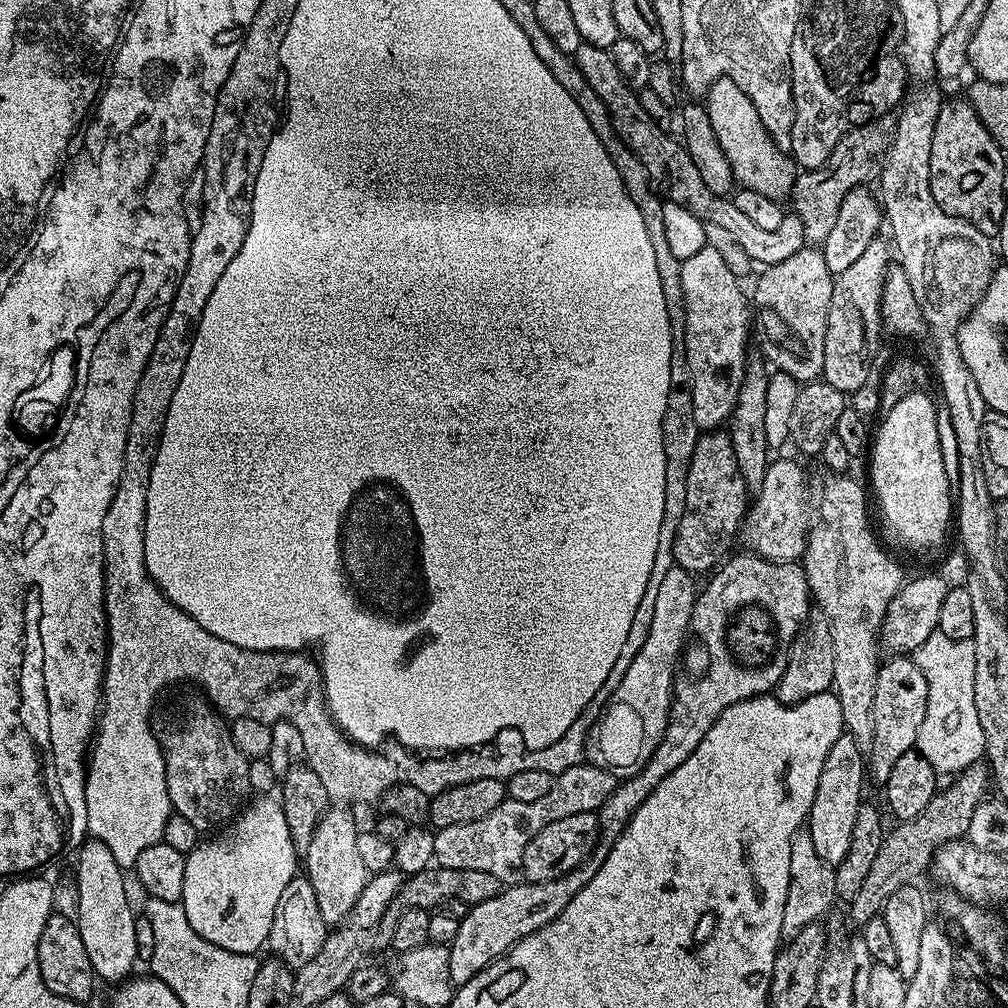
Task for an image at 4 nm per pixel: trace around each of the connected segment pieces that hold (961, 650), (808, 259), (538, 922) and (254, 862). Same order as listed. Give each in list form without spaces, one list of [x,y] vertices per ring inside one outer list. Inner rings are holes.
[[[937,630],[930,634],[930,638],[926,638],[926,642],[922,642],[922,646],[914,653],[914,659],[928,687],[926,718],[922,718],[922,730],[918,730],[915,751],[920,752],[936,772],[958,774],[984,756],[982,722],[978,722],[978,710],[974,710],[974,646],[971,640],[946,638],[946,634]]]
[[[805,246],[798,254],[790,254],[786,262],[767,265],[756,280],[756,293],[751,293],[754,305],[754,332],[760,335],[760,348],[765,361],[775,371],[790,374],[797,382],[812,382],[822,373],[824,343],[826,342],[826,318],[830,310],[833,276],[826,270],[826,258],[816,246]]]
[[[755,554],[748,556],[736,556],[725,559],[723,563],[715,569],[712,581],[708,585],[703,585],[702,591],[696,598],[696,610],[692,614],[690,625],[690,643],[682,657],[682,667],[678,672],[678,679],[672,694],[672,709],[668,715],[668,725],[664,731],[662,742],[658,750],[646,762],[646,766],[638,774],[621,779],[616,785],[616,789],[606,798],[606,802],[598,813],[600,817],[600,843],[592,852],[592,855],[578,865],[574,870],[570,870],[562,878],[551,880],[550,882],[538,882],[530,884],[521,882],[505,887],[494,898],[488,898],[486,902],[478,902],[471,905],[466,914],[466,918],[460,920],[458,934],[454,934],[451,944],[447,945],[450,960],[450,978],[453,985],[459,986],[468,984],[470,978],[474,978],[484,968],[491,968],[492,961],[507,956],[515,944],[519,944],[526,937],[534,935],[538,930],[546,928],[550,922],[558,918],[566,910],[566,906],[572,904],[572,899],[580,894],[582,886],[594,878],[594,874],[604,864],[605,858],[610,855],[609,846],[615,840],[620,839],[622,830],[630,822],[630,818],[650,798],[650,794],[702,742],[706,730],[714,726],[717,718],[724,713],[724,709],[741,704],[744,700],[749,700],[755,696],[762,696],[771,693],[775,689],[777,682],[782,678],[786,670],[788,661],[788,647],[792,645],[792,639],[804,627],[809,619],[808,604],[810,606],[810,593],[808,583],[804,577],[803,567],[799,563],[795,564],[775,564],[769,560]]]
[[[256,798],[251,808],[241,811],[239,815],[231,821],[230,827],[227,830],[221,831],[218,838],[214,838],[207,842],[201,841],[190,853],[187,853],[185,881],[183,882],[183,898],[180,901],[183,910],[186,912],[186,918],[190,922],[193,930],[198,932],[202,938],[208,943],[212,943],[222,949],[232,952],[242,953],[259,953],[259,948],[263,949],[268,942],[268,935],[270,934],[270,926],[274,922],[274,909],[278,906],[278,898],[282,898],[282,890],[286,890],[286,886],[298,874],[296,868],[296,859],[298,853],[294,842],[290,838],[290,826],[286,826],[286,814],[284,808],[280,805],[279,799],[276,798]]]

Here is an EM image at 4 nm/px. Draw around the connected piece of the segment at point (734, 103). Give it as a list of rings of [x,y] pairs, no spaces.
[[[723,76],[709,86],[706,99],[708,121],[733,168],[735,183],[742,188],[758,190],[758,194],[766,194],[766,198],[783,201],[791,193],[797,178],[797,165],[791,155],[773,140],[766,126],[762,126],[762,118],[758,118],[758,110],[754,110],[754,102],[750,102],[742,86],[729,76]]]

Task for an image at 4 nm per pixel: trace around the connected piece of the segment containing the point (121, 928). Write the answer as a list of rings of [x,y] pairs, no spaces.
[[[89,839],[80,847],[76,862],[76,923],[95,975],[101,981],[118,984],[131,975],[130,970],[139,957],[136,912],[126,892],[126,874],[109,847],[100,840]]]

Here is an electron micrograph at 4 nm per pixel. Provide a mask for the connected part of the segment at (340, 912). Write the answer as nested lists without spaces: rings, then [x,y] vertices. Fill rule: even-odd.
[[[344,806],[331,807],[315,828],[314,837],[311,838],[310,846],[304,853],[305,873],[314,886],[318,910],[322,910],[322,918],[329,926],[339,926],[350,915],[370,877],[368,868],[364,867],[359,855],[359,827],[347,810],[349,809]]]

